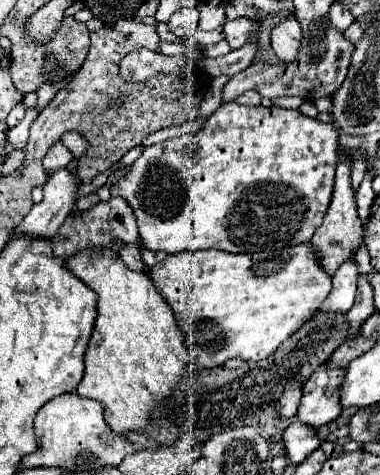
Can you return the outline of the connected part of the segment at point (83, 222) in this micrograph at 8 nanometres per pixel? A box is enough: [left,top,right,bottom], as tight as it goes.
[53,197,141,257]

